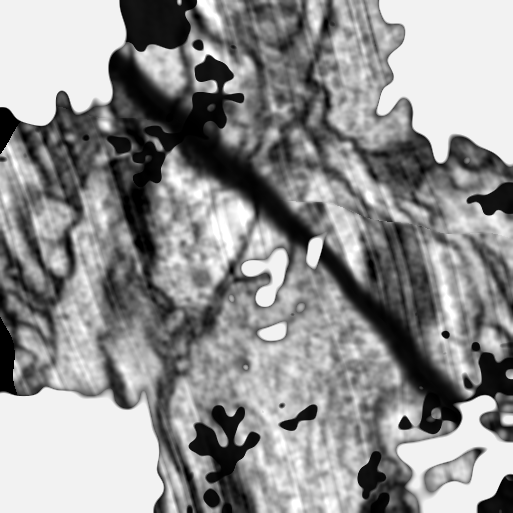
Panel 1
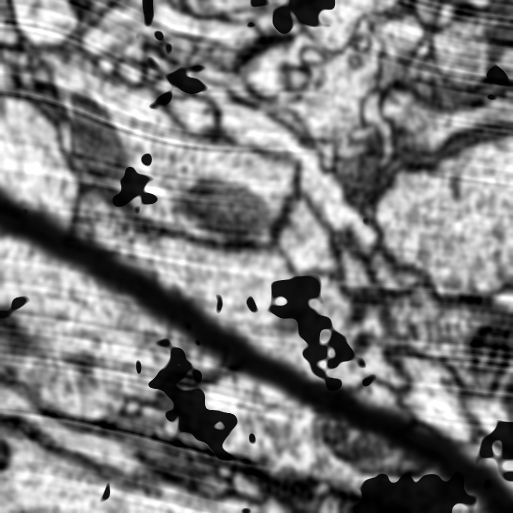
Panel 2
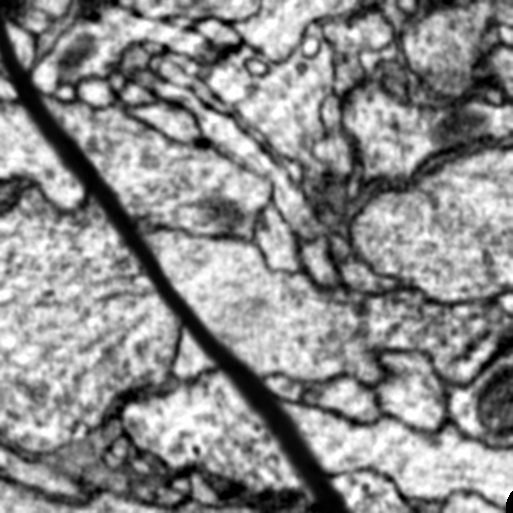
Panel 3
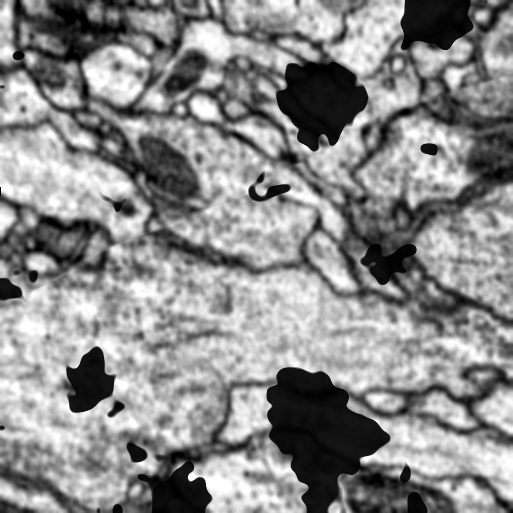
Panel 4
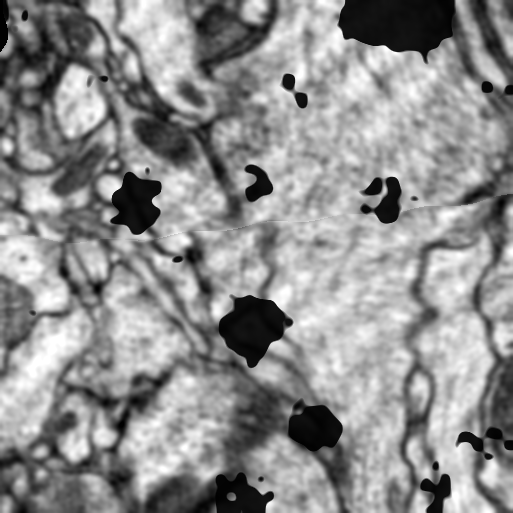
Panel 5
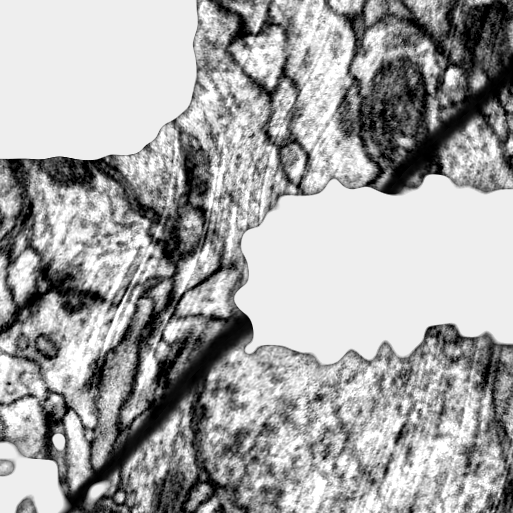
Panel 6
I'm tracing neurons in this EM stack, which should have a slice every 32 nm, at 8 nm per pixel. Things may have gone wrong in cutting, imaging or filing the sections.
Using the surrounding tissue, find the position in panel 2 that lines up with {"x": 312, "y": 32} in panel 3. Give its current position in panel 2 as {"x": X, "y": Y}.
{"x": 363, "y": 26}

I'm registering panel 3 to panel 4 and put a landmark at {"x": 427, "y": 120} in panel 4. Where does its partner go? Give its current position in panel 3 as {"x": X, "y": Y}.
{"x": 383, "y": 92}

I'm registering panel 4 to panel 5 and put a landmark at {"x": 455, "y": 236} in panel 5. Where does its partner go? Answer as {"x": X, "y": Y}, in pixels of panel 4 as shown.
{"x": 215, "y": 406}

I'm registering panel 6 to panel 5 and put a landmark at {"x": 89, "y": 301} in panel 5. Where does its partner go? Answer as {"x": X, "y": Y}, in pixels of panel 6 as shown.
{"x": 53, "y": 399}

